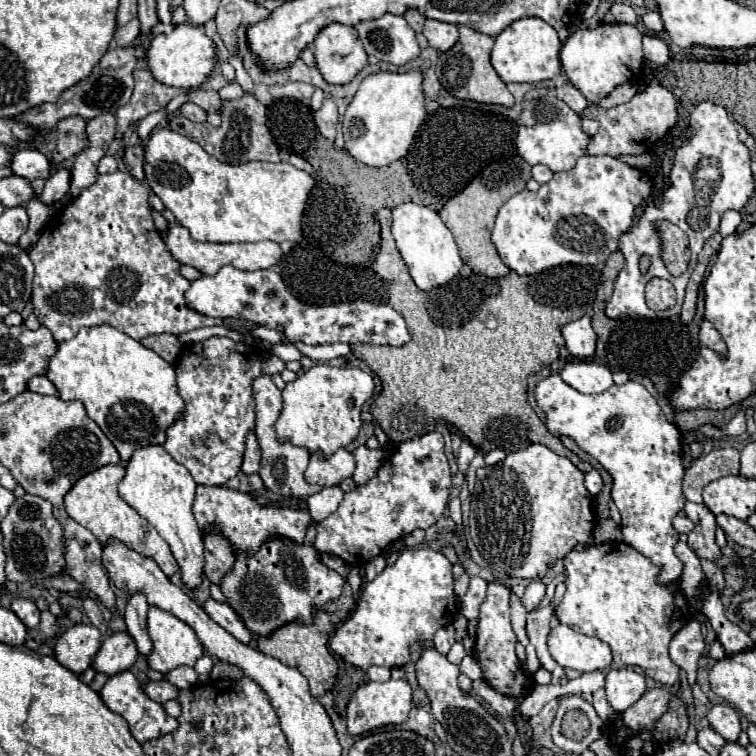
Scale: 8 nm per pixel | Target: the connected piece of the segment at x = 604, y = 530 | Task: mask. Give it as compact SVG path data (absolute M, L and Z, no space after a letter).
M611 518L595 524L595 542L609 542L609 540L621 540L619 526Z

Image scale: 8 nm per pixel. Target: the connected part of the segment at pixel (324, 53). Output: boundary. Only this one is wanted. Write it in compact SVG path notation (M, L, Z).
M325 26L313 46L317 68L329 84L347 84L367 66L367 54L353 26Z

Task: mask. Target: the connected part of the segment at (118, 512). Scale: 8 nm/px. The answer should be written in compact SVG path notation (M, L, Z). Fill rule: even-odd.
M107 464L99 470L89 472L87 476L79 478L79 482L75 482L75 486L71 486L71 490L65 494L63 502L65 502L65 510L67 514L79 522L81 526L85 526L87 530L91 530L95 534L95 538L105 544L109 538L117 538L121 540L125 546L129 546L131 550L143 554L145 558L151 558L159 564L159 568L163 570L163 574L167 574L167 578L171 578L173 574L179 572L177 562L173 560L171 548L167 546L167 542L157 534L157 530L143 518L139 516L119 494L117 494L117 484L125 474L125 466L123 464Z

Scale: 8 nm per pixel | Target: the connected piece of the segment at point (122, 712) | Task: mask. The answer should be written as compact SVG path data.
M129 670L111 676L111 678L105 682L105 686L101 688L99 694L101 694L103 702L105 702L113 712L117 712L119 716L123 716L123 718L127 720L129 730L131 730L131 736L133 736L137 742L147 742L147 740L153 740L153 738L157 738L157 736L169 734L169 732L173 732L173 730L179 726L175 718L171 718L171 716L167 716L167 714L163 712L161 704L157 704L157 702L153 702L153 700L149 700L149 698L145 696L145 692L141 690L139 680L137 680Z

